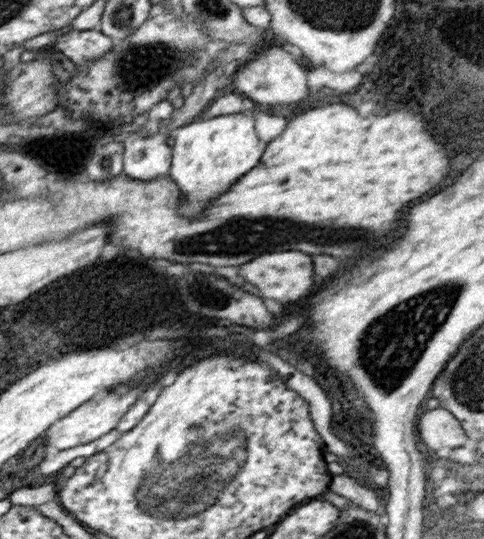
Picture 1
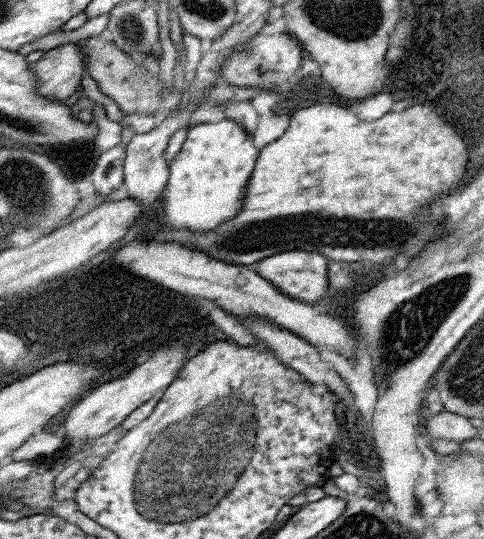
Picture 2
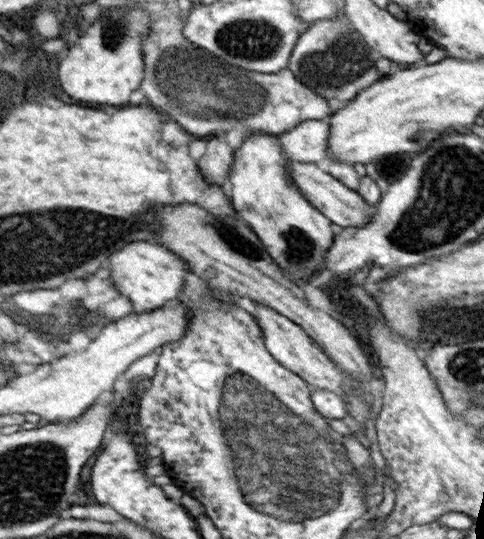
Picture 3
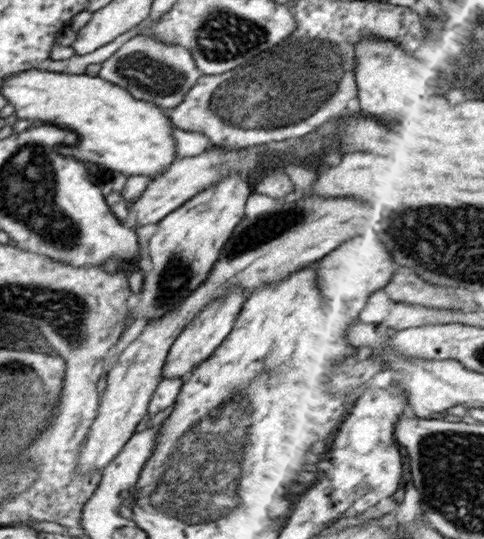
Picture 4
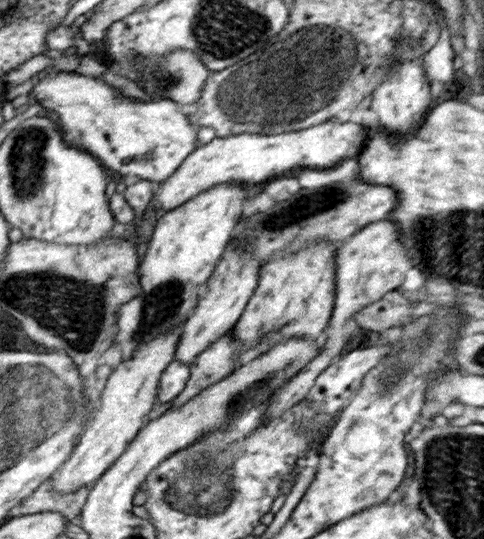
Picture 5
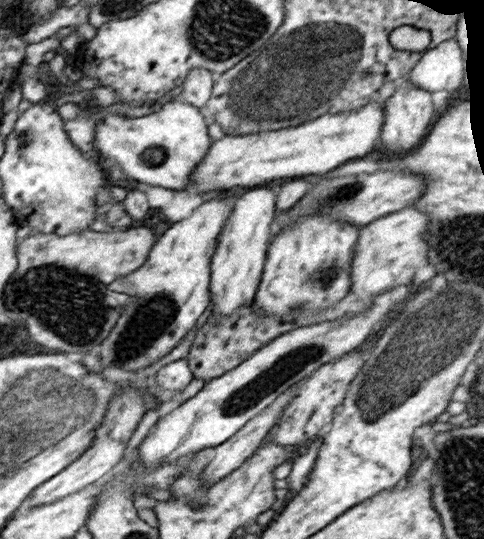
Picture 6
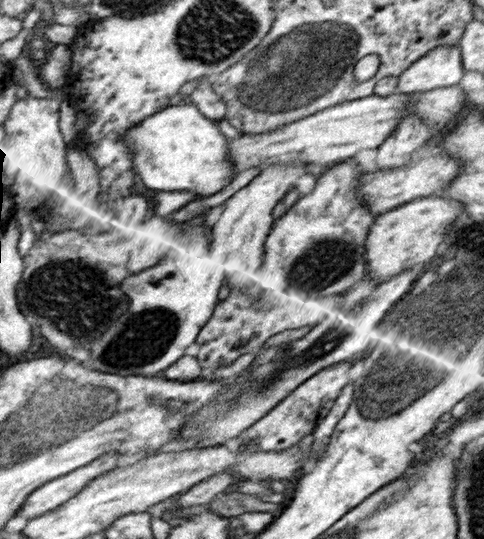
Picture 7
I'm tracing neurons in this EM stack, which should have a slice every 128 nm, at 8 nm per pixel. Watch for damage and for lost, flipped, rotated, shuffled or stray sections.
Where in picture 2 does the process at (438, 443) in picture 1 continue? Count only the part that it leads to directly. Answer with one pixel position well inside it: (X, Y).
(445, 426)

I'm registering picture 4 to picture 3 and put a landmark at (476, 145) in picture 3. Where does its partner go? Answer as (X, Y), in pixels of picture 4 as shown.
(5, 149)

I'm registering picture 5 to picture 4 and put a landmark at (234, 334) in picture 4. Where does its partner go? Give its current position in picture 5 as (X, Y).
(236, 330)

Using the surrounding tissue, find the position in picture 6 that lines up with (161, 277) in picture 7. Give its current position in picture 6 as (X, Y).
(157, 275)

